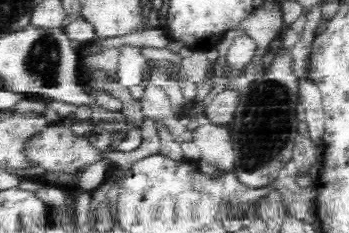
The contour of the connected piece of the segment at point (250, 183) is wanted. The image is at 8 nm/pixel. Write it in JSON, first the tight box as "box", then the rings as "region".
{"box":[229,51,298,189],"region":[[[279,51],[272,64],[259,79],[242,89],[233,121],[229,124],[235,164],[233,172],[239,183],[250,189],[270,185],[281,168],[291,160],[294,140],[298,132],[296,106],[298,105],[298,79],[293,73],[293,54]]]}

